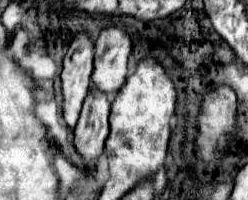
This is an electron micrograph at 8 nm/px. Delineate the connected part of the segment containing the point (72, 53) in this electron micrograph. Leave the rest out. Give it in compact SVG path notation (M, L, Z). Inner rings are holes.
M78 34L64 56L64 70L60 74L60 80L62 80L62 98L64 98L62 114L68 128L76 126L80 108L88 94L92 56L94 56L94 42L88 38L88 34Z

